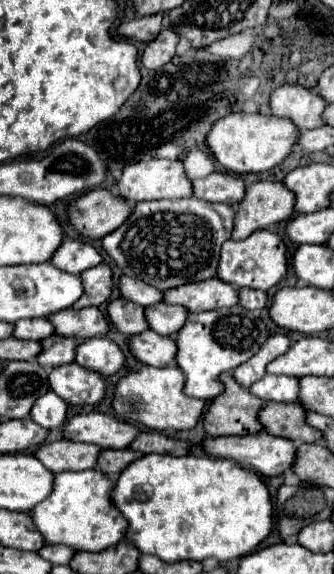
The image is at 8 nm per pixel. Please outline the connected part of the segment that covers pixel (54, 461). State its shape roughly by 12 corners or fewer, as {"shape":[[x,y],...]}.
{"shape":[[71,440],[43,444],[35,456],[51,470],[97,466],[101,448]]}

